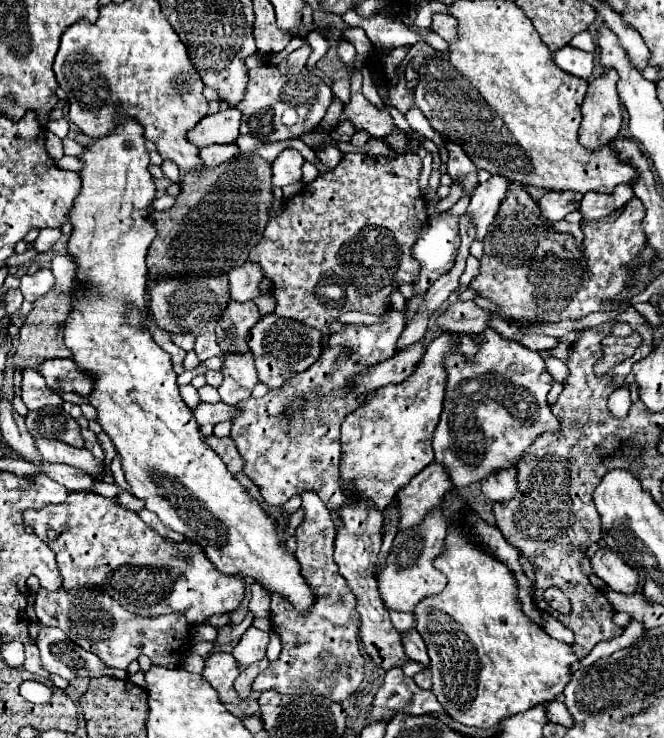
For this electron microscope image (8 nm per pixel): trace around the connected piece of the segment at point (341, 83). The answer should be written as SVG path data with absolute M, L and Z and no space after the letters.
M337 80L337 82L333 84L333 94L347 104L347 102L349 102L349 80Z

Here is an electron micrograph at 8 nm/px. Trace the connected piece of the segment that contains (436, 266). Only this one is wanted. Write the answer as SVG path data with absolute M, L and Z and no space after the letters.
M437 216L423 226L415 242L413 256L421 264L421 278L415 282L415 294L425 292L445 272L451 270L459 248L457 216Z

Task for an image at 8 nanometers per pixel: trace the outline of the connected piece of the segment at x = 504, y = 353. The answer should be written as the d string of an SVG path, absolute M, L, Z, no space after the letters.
M493 328L473 336L477 340L477 354L467 358L459 352L459 340L453 340L453 348L447 352L443 368L447 372L445 400L441 420L433 434L433 450L435 462L443 464L451 482L455 486L469 486L475 482L483 482L491 474L517 466L523 452L545 432L557 432L561 422L553 416L551 406L547 404L547 392L551 390L553 376L547 372L543 358L539 352L525 348L517 340L505 340Z

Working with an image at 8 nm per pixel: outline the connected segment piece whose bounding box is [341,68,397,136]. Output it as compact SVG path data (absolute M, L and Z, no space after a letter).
M351 70L351 102L343 108L341 120L351 120L355 130L367 130L371 136L389 136L397 126L387 108L373 106L361 92L361 70Z

